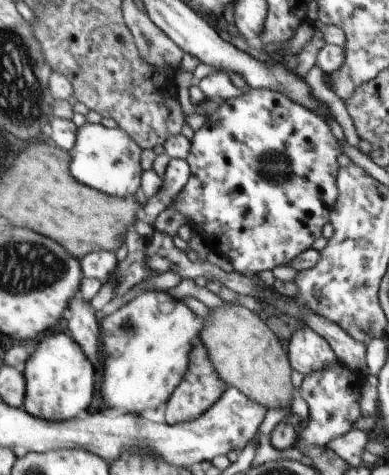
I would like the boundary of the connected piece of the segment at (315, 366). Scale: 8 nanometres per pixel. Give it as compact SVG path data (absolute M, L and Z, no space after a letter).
M303 322L290 337L287 353L292 369L305 376L339 361L330 343Z

